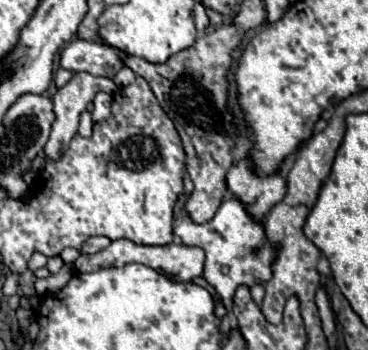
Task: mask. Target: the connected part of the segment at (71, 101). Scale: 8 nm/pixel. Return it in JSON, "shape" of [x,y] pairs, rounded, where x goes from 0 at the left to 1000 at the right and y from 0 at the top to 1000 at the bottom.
{"shape":[[[207,209],[185,243],[158,254],[147,271],[147,323],[152,346],[141,357],[136,397],[120,414],[120,443],[141,460],[163,454],[174,431],[190,414],[190,397],[212,374],[217,323],[234,311],[234,300],[255,283],[266,260],[310,266],[315,243],[304,226],[288,220],[255,220],[245,209]]]}

